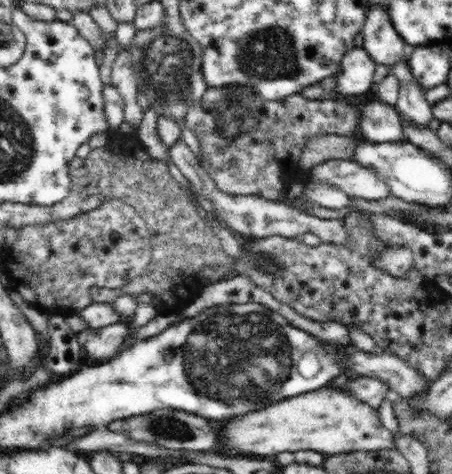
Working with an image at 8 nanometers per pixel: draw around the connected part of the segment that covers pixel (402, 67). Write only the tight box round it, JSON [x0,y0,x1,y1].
[391,60,434,127]

